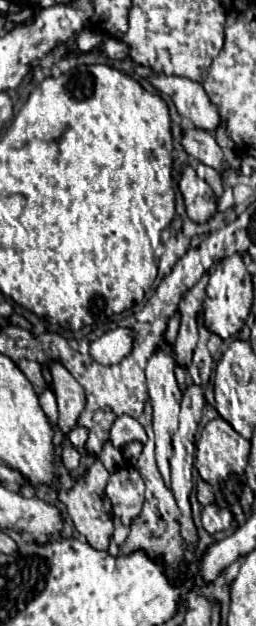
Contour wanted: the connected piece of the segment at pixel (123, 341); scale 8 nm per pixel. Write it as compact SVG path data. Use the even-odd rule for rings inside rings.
M114 328L90 342L90 354L96 362L104 366L120 364L128 354L130 348L134 348L134 330L132 328Z

